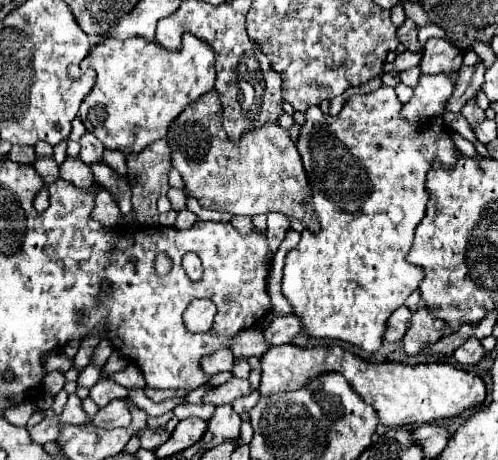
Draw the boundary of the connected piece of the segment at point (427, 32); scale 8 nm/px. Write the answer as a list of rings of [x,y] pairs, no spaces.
[[[419,27],[419,41],[425,43],[425,41],[431,39],[431,37],[441,37],[441,39],[445,39],[445,41],[449,41],[449,39],[445,37],[445,33],[447,33],[447,31],[443,31],[443,29],[439,29],[439,27]]]

